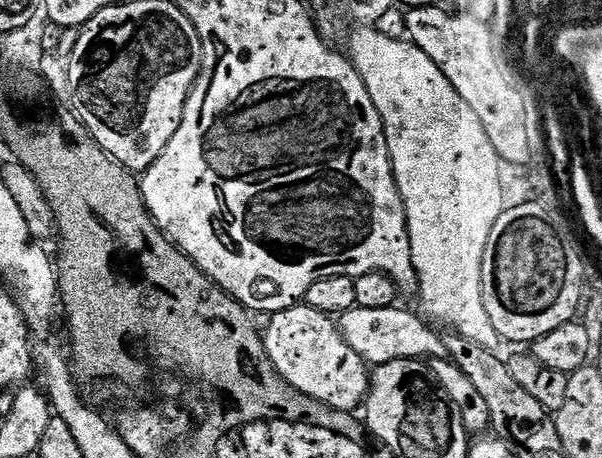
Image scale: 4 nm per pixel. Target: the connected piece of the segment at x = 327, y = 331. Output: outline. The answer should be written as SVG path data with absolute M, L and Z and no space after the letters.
M297 302L292 308L271 313L269 320L272 321L262 328L266 354L274 362L274 370L283 372L294 390L302 390L302 394L310 394L310 398L343 412L352 412L365 403L370 383L369 365L350 350L333 317Z

